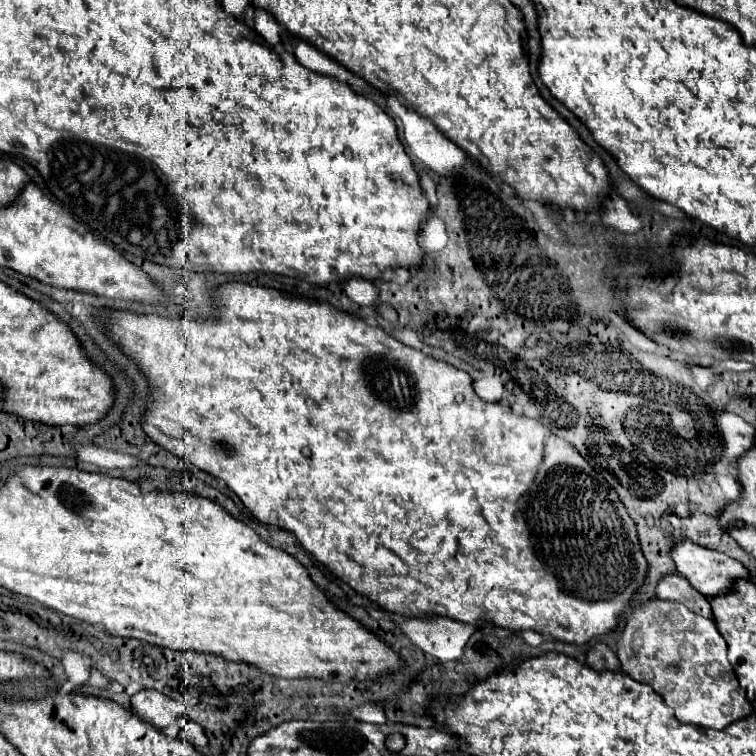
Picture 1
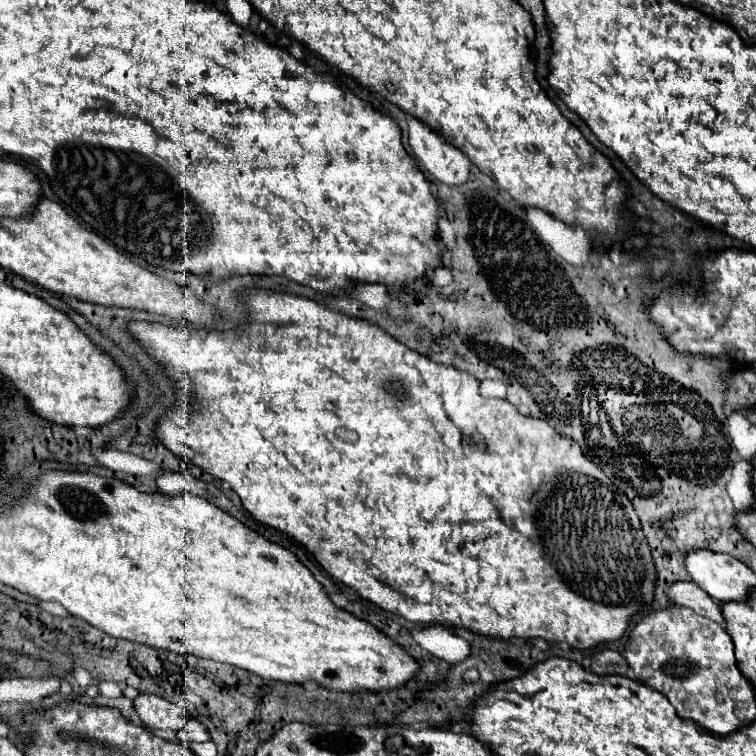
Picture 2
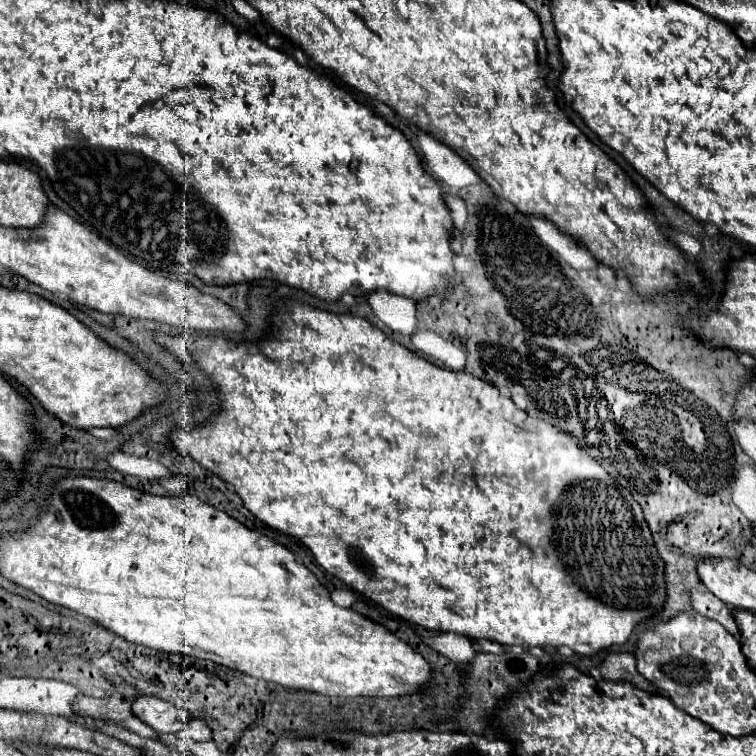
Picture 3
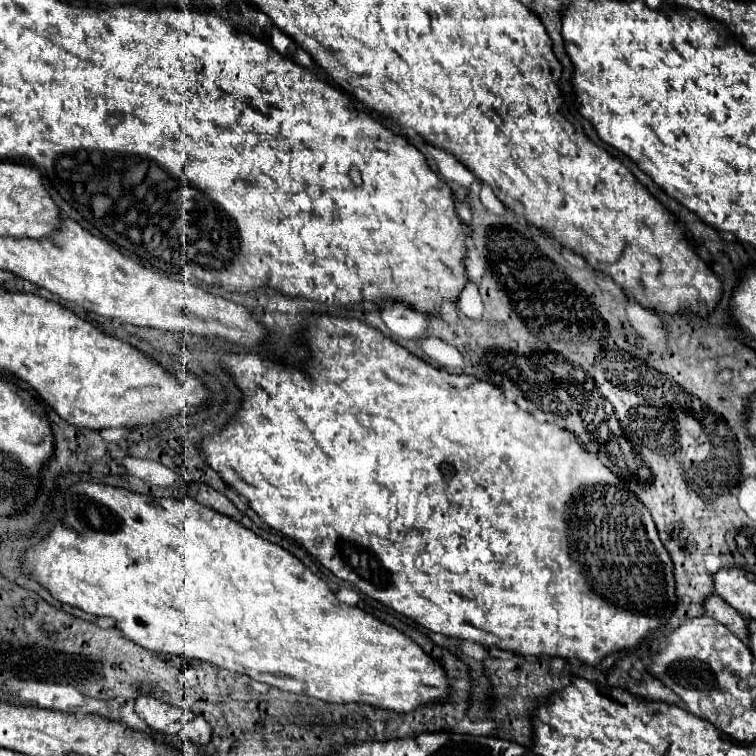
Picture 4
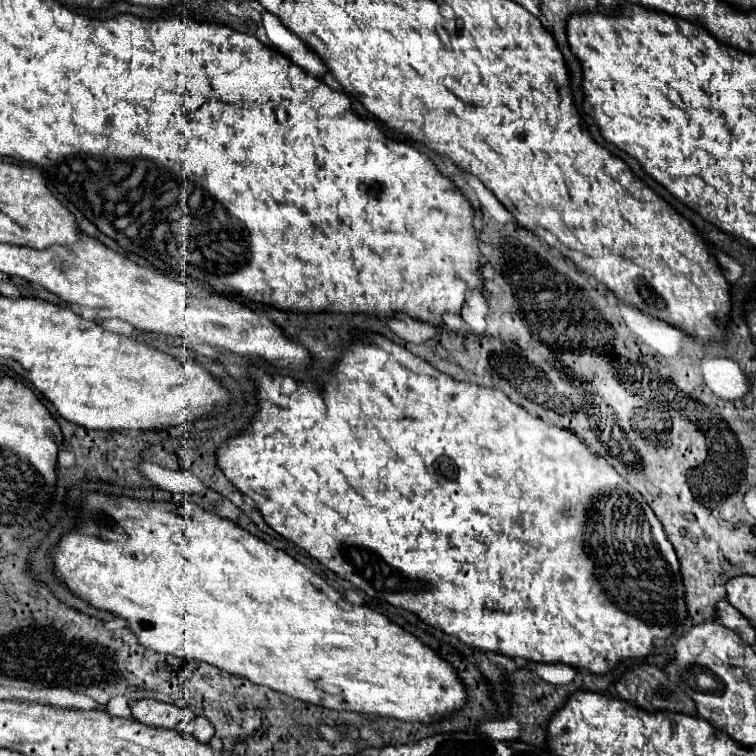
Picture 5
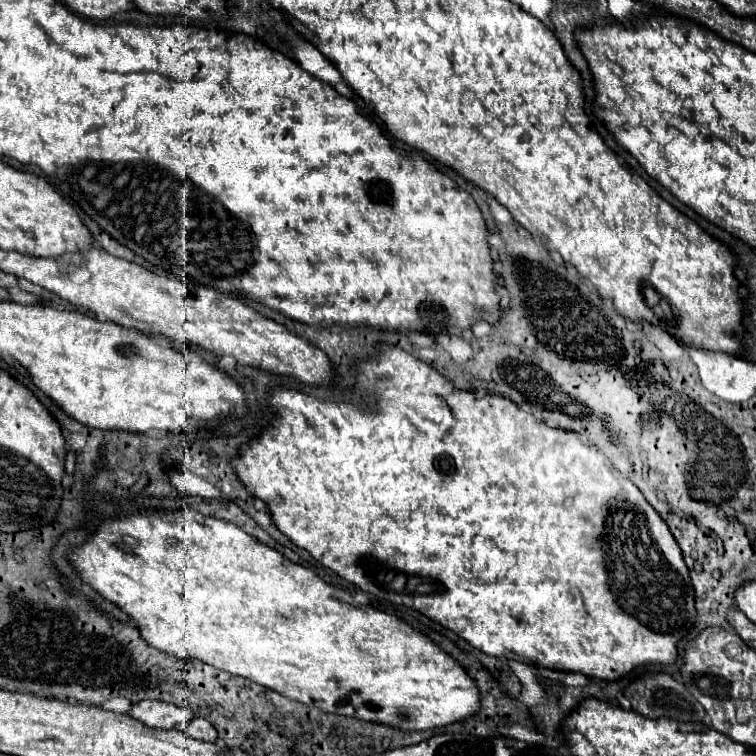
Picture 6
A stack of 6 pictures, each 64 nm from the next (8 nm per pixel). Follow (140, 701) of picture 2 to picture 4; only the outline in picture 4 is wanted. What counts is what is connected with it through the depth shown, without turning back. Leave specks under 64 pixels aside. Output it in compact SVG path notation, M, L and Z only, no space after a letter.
M142 696L136 700L136 714L156 732L164 734L180 734L186 722L194 718L190 710L182 710L178 706L160 702L152 696Z

